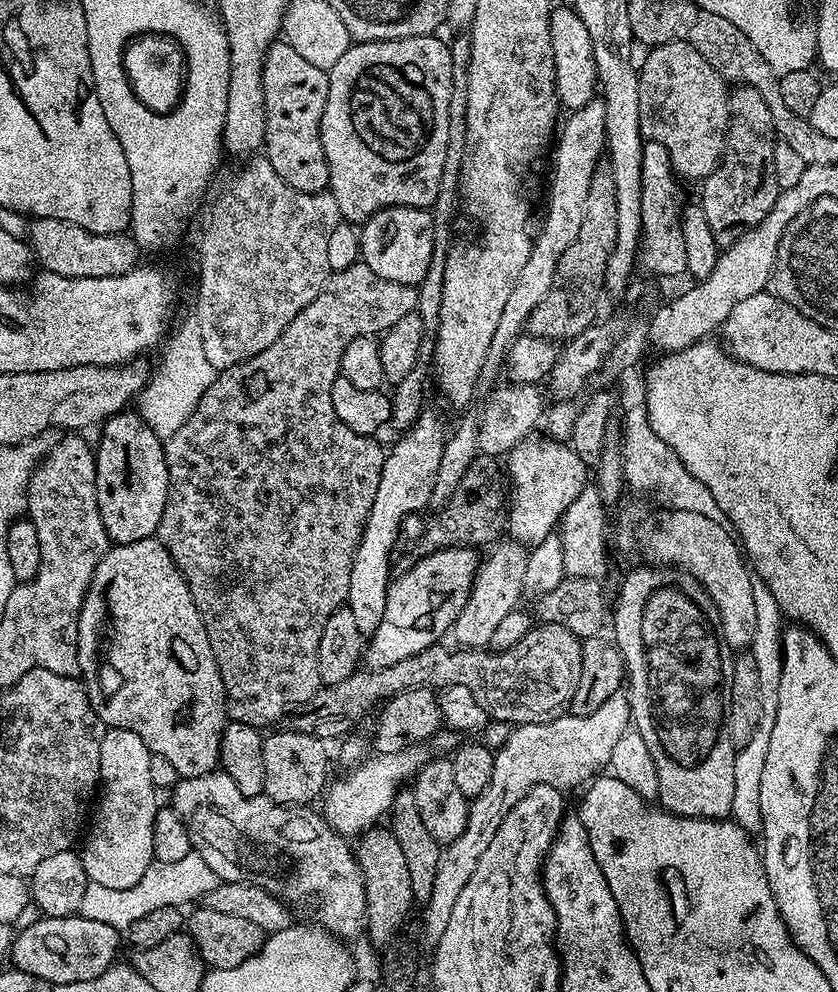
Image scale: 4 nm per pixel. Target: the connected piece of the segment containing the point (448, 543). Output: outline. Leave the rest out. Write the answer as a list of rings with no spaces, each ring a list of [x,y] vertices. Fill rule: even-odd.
[[[477,455],[462,476],[454,494],[436,515],[438,517],[427,524],[422,536],[413,544],[414,555],[428,555],[442,548],[481,546],[486,542],[492,544],[503,535],[507,527],[506,480],[503,469],[498,464],[495,457]]]

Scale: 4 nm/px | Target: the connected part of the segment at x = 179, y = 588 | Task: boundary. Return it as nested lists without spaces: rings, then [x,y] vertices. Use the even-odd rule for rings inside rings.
[[[160,539],[139,540],[138,542],[117,544],[109,547],[107,554],[100,559],[98,566],[94,570],[88,593],[82,604],[76,645],[78,646],[78,662],[85,673],[87,671],[96,672],[99,668],[105,668],[106,671],[112,672],[113,678],[116,679],[111,680],[108,676],[100,676],[96,680],[96,685],[91,685],[90,688],[91,695],[95,697],[92,705],[102,723],[108,728],[121,728],[122,730],[130,730],[133,734],[138,734],[138,738],[142,738],[142,742],[146,742],[146,746],[152,751],[153,757],[160,759],[161,756],[177,772],[175,774],[177,777],[205,776],[217,771],[220,763],[222,734],[225,726],[230,723],[222,674],[218,670],[218,662],[216,661],[214,650],[210,646],[206,626],[198,614],[198,606],[194,606],[194,598],[190,598],[190,590],[174,562],[174,558],[170,558],[166,546],[162,546]]]

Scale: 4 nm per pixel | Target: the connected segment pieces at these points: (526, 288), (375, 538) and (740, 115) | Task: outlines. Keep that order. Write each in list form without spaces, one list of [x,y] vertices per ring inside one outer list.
[[[603,99],[591,100],[569,116],[572,117],[565,122],[564,129],[562,124],[555,141],[556,157],[552,160],[552,181],[548,184],[548,209],[544,212],[544,225],[541,226],[540,233],[535,233],[530,258],[526,258],[526,266],[522,266],[522,271],[518,273],[518,282],[514,282],[510,289],[506,307],[502,310],[502,319],[498,321],[498,330],[494,330],[494,342],[490,342],[488,357],[480,375],[480,384],[484,386],[497,383],[495,380],[500,376],[500,367],[505,367],[512,344],[525,331],[530,314],[534,314],[534,306],[538,306],[538,302],[546,298],[546,294],[556,283],[554,270],[558,270],[558,258],[566,254],[567,248],[574,242],[574,237],[582,227],[586,190],[590,188],[590,178],[601,165],[606,152],[606,106]]]
[[[421,414],[415,424],[401,435],[400,441],[387,449],[382,478],[378,482],[378,494],[374,494],[374,506],[370,506],[370,518],[364,527],[358,550],[354,554],[354,566],[350,566],[350,590],[346,607],[358,621],[358,630],[365,634],[375,632],[386,614],[386,602],[393,579],[392,551],[400,536],[400,527],[411,512],[420,512],[432,502],[432,491],[438,474],[438,462],[442,462],[442,450],[446,443],[446,428],[436,416]]]
[[[749,84],[733,87],[728,98],[728,137],[724,143],[724,159],[709,176],[704,177],[704,189],[698,200],[710,230],[721,245],[731,244],[737,230],[747,230],[762,222],[780,197],[782,190],[774,174],[777,143],[770,106],[766,106],[762,94]]]

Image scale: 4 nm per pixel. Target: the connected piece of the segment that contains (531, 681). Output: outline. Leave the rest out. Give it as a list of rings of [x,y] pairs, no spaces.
[[[537,623],[518,646],[501,652],[464,647],[451,652],[444,646],[437,642],[410,658],[402,658],[402,662],[394,666],[357,670],[346,682],[321,687],[314,698],[295,713],[295,731],[325,742],[339,741],[351,733],[348,731],[367,712],[373,709],[374,712],[392,697],[411,688],[465,688],[474,694],[478,706],[482,706],[493,721],[509,726],[541,724],[557,720],[569,711],[578,690],[578,678],[582,678],[582,641],[570,634],[566,626]]]

